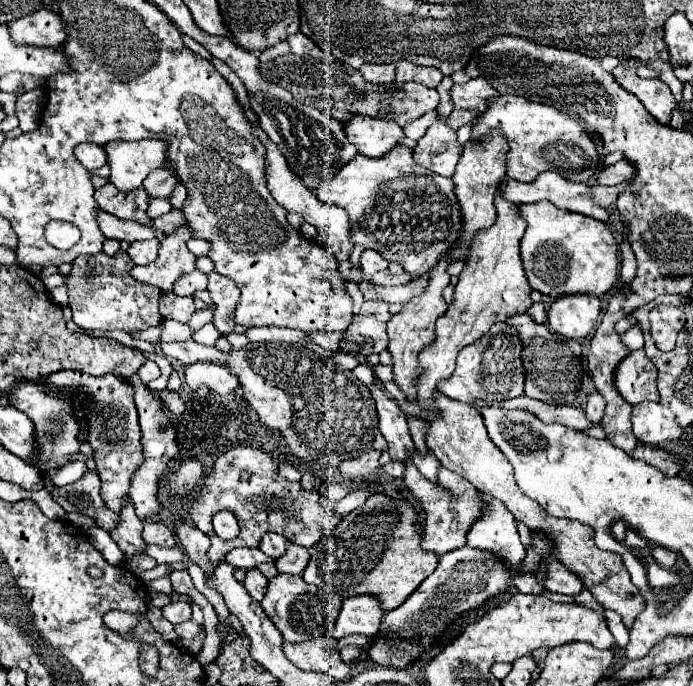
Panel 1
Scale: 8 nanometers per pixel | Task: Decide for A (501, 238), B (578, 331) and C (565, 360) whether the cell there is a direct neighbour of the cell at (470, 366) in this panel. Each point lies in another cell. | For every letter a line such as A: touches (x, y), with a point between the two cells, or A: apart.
A: touches (462, 349)
B: apart
C: touches (520, 353)

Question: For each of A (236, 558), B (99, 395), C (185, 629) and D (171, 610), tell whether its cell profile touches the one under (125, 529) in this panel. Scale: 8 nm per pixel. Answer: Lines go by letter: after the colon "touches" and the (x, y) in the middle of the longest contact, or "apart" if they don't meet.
A: apart
B: touches (124, 504)
C: apart
D: apart

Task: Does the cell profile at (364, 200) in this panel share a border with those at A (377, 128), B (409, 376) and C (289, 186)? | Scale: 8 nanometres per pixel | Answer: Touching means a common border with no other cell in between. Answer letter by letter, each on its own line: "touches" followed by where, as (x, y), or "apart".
A: touches (376, 158)
B: touches (436, 265)
C: touches (343, 209)

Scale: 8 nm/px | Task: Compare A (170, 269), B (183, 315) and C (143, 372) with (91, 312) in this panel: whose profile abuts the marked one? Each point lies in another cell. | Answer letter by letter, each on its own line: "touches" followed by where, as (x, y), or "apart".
A: touches (142, 281)
B: touches (158, 306)
C: apart

